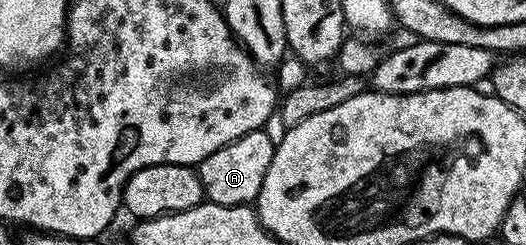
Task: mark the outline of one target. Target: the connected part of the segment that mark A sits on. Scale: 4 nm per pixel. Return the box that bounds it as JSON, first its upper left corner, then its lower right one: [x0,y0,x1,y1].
[198,130,276,206]

